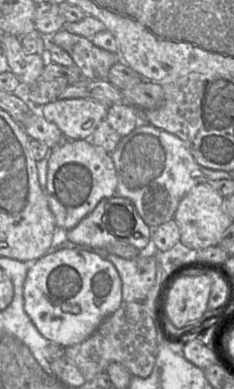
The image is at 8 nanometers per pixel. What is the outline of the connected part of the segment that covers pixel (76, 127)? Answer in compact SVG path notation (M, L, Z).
M88 98L58 99L42 106L39 114L54 123L66 139L84 140L106 119L108 108Z

